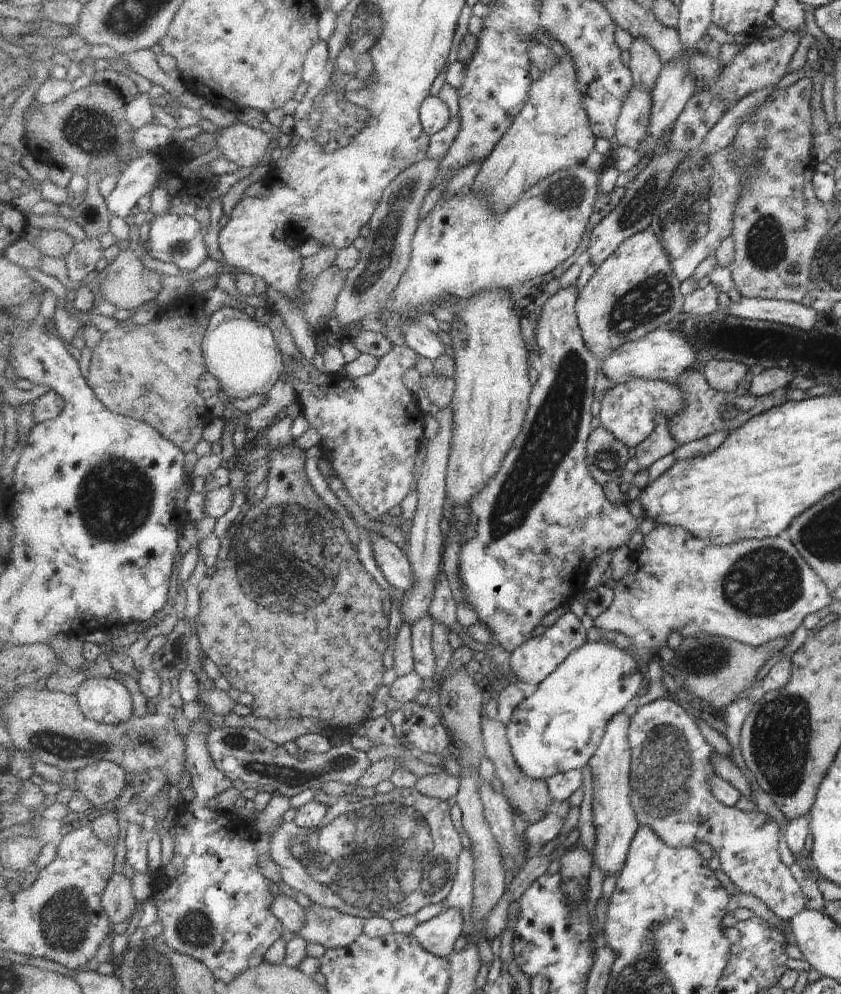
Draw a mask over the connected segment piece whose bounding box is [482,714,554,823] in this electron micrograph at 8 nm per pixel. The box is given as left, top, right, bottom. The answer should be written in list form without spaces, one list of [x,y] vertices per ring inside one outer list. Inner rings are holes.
[[[485,714],[482,718],[482,731],[484,745],[486,746],[486,756],[492,762],[496,776],[503,786],[503,793],[507,797],[508,803],[521,819],[527,822],[538,823],[542,821],[552,808],[554,798],[548,789],[546,780],[533,779],[521,770],[513,756],[512,746],[508,739],[508,726],[499,720],[488,718]]]

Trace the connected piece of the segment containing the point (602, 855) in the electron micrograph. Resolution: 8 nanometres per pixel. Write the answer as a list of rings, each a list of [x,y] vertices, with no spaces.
[[[625,712],[617,713],[606,728],[605,736],[588,766],[592,773],[592,814],[596,843],[593,856],[605,876],[620,874],[628,858],[630,846],[640,829],[636,810],[632,805],[632,746],[629,740],[631,718]]]

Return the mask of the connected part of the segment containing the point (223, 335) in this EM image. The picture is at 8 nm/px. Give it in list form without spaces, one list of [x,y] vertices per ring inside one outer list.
[[[224,306],[214,312],[202,349],[207,370],[220,380],[223,391],[231,397],[266,397],[286,372],[286,357],[279,351],[273,332],[253,319],[247,310]]]

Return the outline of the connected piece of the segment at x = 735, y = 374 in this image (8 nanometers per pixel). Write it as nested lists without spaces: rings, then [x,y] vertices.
[[[712,360],[702,367],[709,384],[722,393],[735,393],[747,378],[748,366],[737,361]]]

